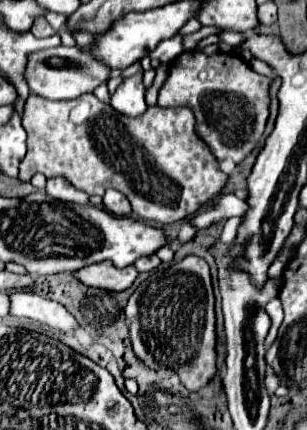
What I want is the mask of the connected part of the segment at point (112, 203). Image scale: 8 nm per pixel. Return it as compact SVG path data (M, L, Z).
M108 190L104 196L102 196L102 202L104 202L104 208L114 214L114 216L128 216L132 212L130 208L130 202L126 200L126 196L122 196L122 192L118 190Z

